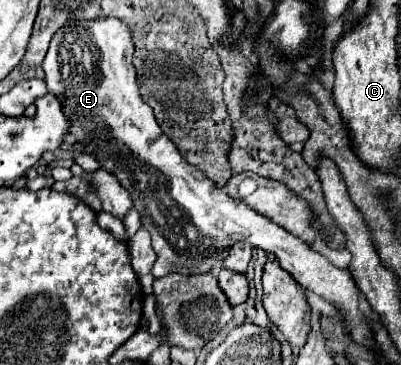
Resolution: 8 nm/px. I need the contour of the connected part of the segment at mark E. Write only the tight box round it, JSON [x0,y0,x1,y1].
[42,18,374,346]

